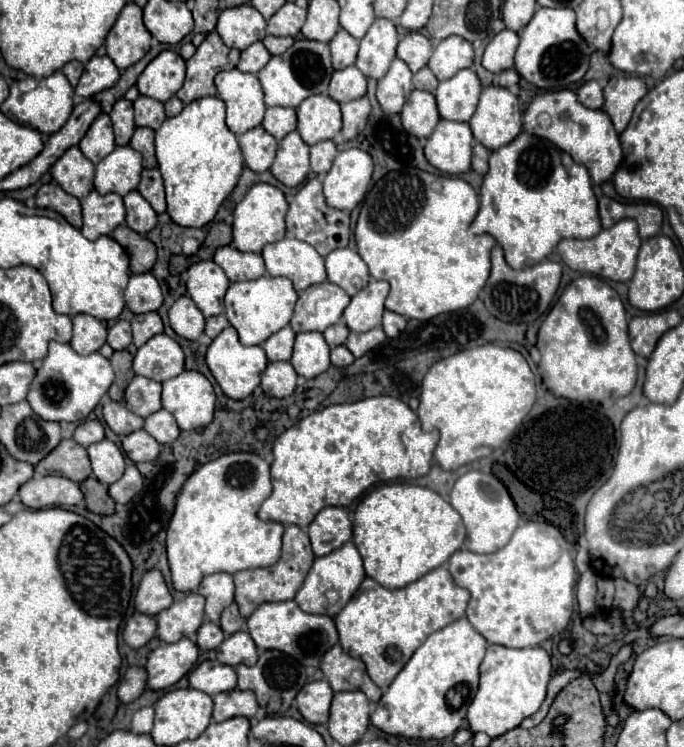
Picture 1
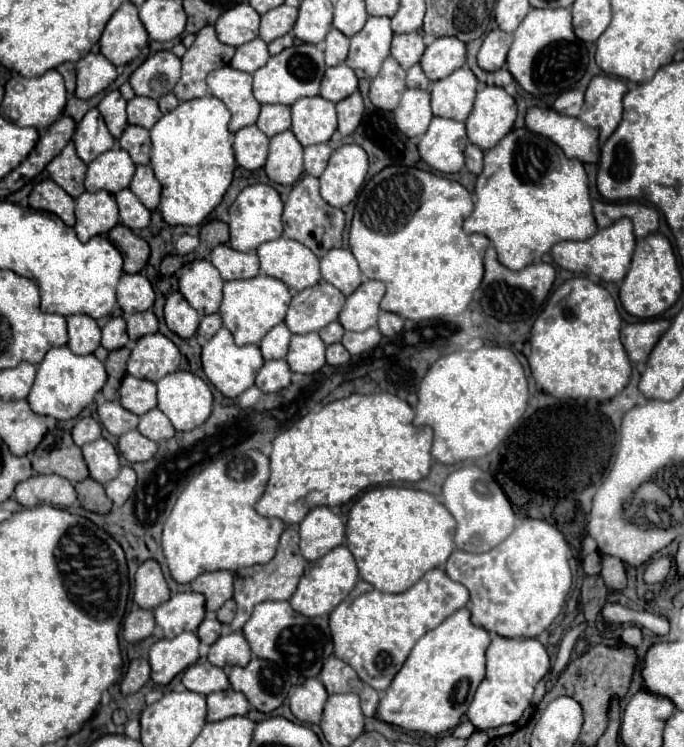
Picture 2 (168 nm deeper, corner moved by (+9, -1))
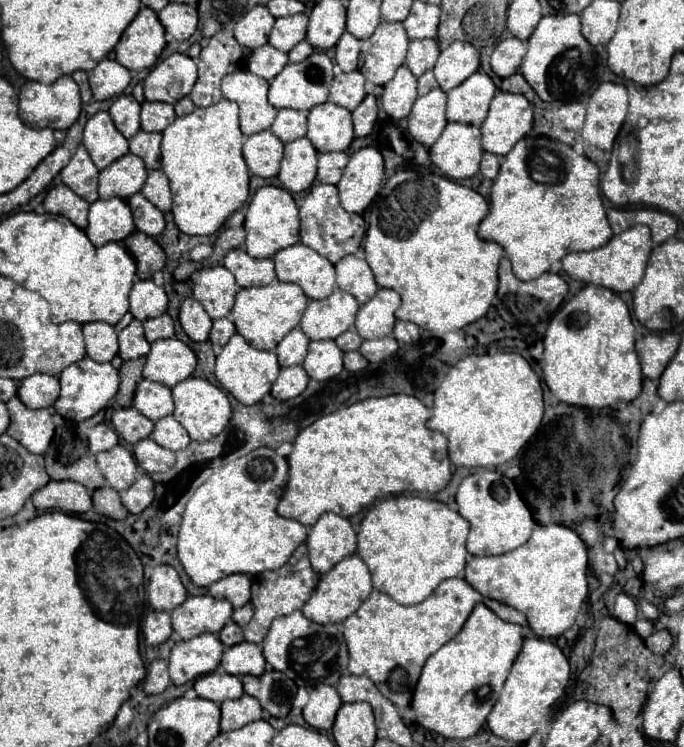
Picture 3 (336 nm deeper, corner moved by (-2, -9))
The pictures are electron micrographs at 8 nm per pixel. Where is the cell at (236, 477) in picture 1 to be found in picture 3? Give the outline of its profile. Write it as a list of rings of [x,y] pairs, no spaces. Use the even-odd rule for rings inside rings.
[[[270,447],[254,449],[250,455],[236,459],[234,463],[222,467],[214,473],[186,505],[182,515],[182,525],[178,531],[178,559],[186,575],[198,587],[208,587],[218,579],[232,573],[256,575],[268,569],[278,569],[284,565],[292,551],[306,539],[306,527],[294,519],[280,517],[276,513],[276,505],[284,493],[288,481],[288,463]]]

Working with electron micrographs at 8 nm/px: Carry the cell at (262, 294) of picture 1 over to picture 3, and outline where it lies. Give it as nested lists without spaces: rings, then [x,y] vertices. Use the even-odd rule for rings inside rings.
[[[274,281],[266,287],[246,287],[238,289],[236,303],[232,307],[230,319],[236,325],[236,331],[256,349],[274,349],[282,337],[292,331],[306,309],[306,295],[300,285]]]

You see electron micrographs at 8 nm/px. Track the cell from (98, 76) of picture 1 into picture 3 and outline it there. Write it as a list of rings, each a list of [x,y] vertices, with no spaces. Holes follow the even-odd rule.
[[[104,59],[92,71],[88,71],[88,81],[94,99],[112,99],[130,83],[130,71],[118,61]]]

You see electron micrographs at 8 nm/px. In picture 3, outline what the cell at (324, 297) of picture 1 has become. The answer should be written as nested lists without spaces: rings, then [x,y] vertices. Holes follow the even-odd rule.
[[[334,289],[326,299],[308,301],[300,329],[308,339],[336,339],[354,323],[356,311],[356,299],[342,289]]]

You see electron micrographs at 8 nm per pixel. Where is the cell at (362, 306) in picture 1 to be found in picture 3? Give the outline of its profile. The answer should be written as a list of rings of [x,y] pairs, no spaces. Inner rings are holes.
[[[378,287],[376,295],[362,303],[356,315],[356,331],[362,339],[378,339],[394,329],[394,311],[400,307],[400,295],[394,289]]]

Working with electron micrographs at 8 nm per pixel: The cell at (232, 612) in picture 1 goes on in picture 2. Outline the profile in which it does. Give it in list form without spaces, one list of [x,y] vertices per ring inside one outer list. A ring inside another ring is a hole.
[[[229,599],[219,611],[217,611],[217,621],[223,623],[223,625],[229,625],[233,621],[233,615],[235,615],[235,601]]]

